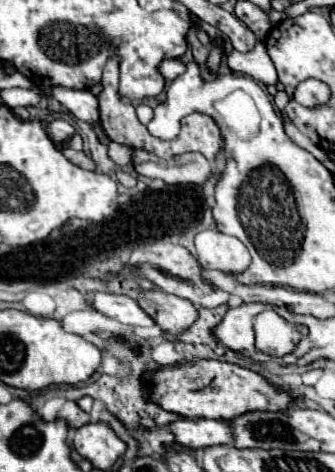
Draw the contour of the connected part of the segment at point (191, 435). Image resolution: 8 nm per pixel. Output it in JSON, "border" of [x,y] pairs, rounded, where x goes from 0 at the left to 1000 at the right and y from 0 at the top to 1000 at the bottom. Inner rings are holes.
{"border":[[[540,886],[504,898],[522,932],[570,953],[600,953],[642,941],[696,941],[696,919],[678,894],[666,890],[618,890],[618,886]]]}

